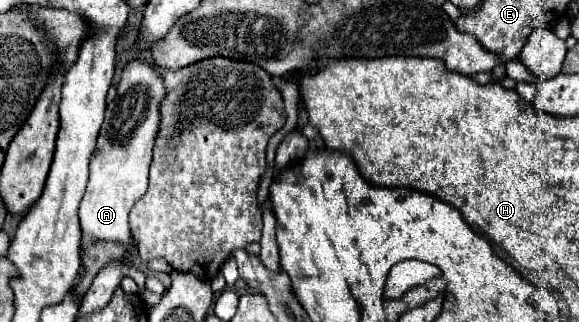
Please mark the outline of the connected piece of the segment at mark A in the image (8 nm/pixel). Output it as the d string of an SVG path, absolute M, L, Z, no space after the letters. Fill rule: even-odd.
M132 60L124 66L116 88L116 98L106 108L98 146L90 160L90 180L80 202L82 248L94 244L96 240L120 242L126 244L128 250L134 246L128 214L148 186L148 168L152 162L156 132L160 128L160 104L164 96L164 80L154 64Z

